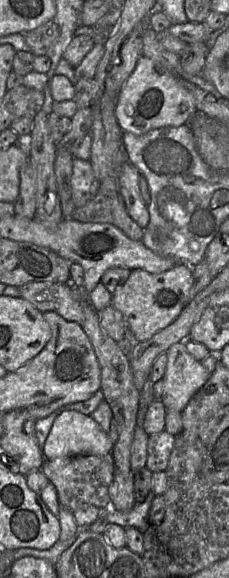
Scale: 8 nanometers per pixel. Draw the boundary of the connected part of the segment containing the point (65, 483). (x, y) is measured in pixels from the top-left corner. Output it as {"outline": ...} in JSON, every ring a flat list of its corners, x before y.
{"outline":[[110,454,45,460,40,470,55,487,60,505,71,512,81,506,95,506,101,510,102,516,102,512,110,507,109,486,114,477,114,463]]}

